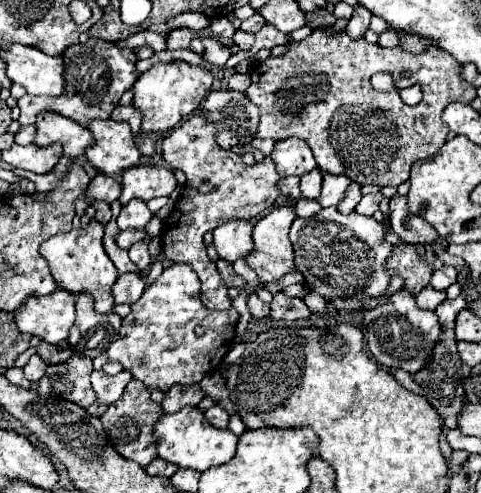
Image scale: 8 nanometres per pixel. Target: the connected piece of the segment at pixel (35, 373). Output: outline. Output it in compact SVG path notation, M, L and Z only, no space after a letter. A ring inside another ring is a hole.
M32 355L30 361L28 361L26 367L24 367L24 375L26 375L26 379L32 381L32 383L36 383L36 381L44 375L44 371L46 371L46 363L44 363L38 355Z

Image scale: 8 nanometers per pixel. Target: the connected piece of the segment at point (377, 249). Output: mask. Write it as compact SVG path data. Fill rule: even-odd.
M326 207L308 219L296 217L290 227L290 239L294 245L294 263L306 277L312 293L332 301L354 295L376 299L388 291L390 275L384 271L384 263L392 255L394 245L386 241L386 229L374 217L358 213L342 215L336 207Z

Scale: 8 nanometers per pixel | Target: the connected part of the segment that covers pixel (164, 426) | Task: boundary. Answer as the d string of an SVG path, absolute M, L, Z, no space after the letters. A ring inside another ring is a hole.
M184 407L178 413L162 415L156 421L152 437L156 439L156 453L160 459L166 459L168 463L174 463L180 469L196 471L206 471L214 465L228 463L234 457L238 443L238 437L232 431L214 429L198 407Z

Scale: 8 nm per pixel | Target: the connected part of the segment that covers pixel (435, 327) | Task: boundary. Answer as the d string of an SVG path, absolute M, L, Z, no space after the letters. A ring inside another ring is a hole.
M404 289L396 291L388 303L368 311L362 323L364 323L366 345L370 353L376 357L376 361L388 369L404 369L412 375L420 371L424 363L428 363L428 359L432 357L434 345L442 333L436 313L418 309L414 303L414 295L408 295L408 291Z

